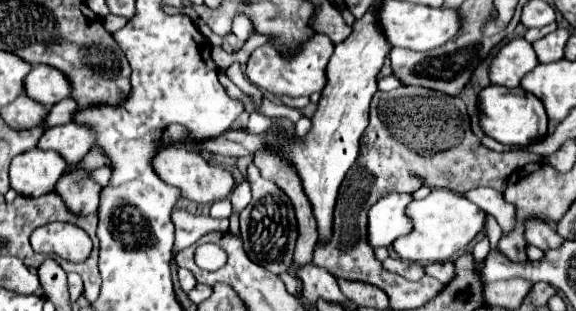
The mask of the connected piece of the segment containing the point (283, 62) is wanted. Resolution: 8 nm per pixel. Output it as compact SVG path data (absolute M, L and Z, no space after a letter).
M316 33L292 57L280 57L274 51L274 47L270 47L270 45L262 45L262 47L254 49L248 59L246 73L248 73L248 79L256 87L266 89L270 93L290 95L290 97L312 95L312 93L320 93L326 87L326 65L328 65L330 55L332 55L332 41L326 35Z

